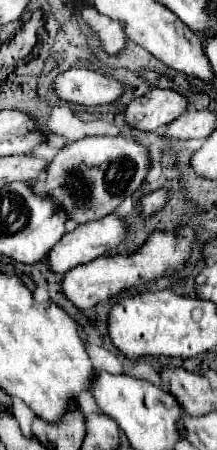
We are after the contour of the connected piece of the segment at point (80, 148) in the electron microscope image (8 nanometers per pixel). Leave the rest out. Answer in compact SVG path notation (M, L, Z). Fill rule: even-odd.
M110 135L82 137L64 145L56 153L56 157L44 169L42 179L32 183L32 191L38 197L50 197L58 209L64 211L68 221L82 225L110 215L126 197L136 193L148 173L148 165L150 151L136 141ZM84 183L90 195L84 195Z

